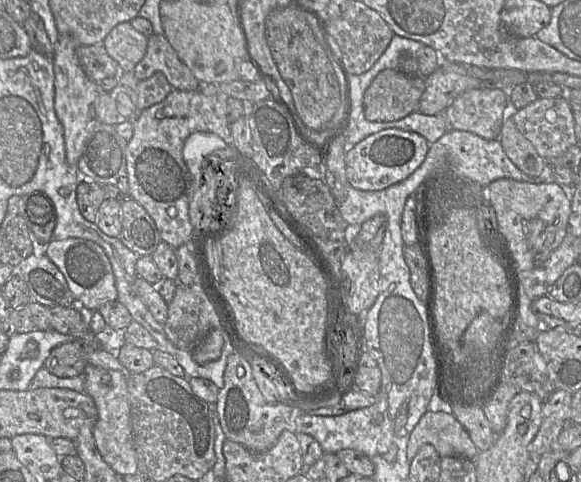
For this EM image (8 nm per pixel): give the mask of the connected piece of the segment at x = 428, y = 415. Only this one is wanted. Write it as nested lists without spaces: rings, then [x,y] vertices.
[[[427,411],[421,417],[407,445],[410,462],[425,444],[434,446],[441,458],[464,457],[473,460],[479,453],[468,432],[450,411]]]

